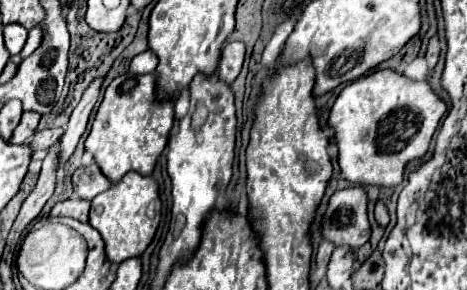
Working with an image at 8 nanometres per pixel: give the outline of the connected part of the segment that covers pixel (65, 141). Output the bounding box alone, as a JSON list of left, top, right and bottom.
[61,75,105,165]

